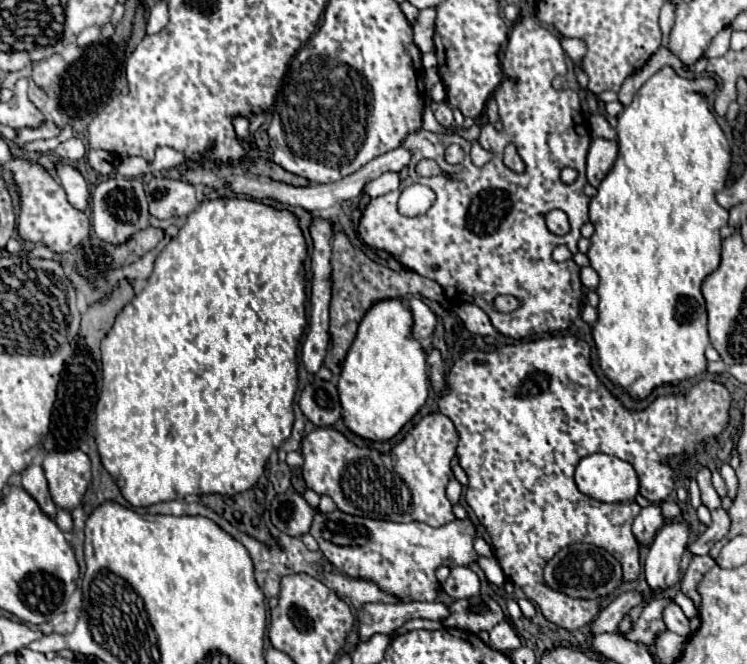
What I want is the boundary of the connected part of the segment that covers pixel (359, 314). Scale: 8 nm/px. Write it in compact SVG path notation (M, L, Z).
M343 232L335 234L333 240L333 256L331 256L331 308L329 308L329 316L331 316L331 350L325 356L325 366L333 372L339 374L347 356L347 350L355 338L357 332L357 324L361 322L361 318L365 316L365 312L379 300L383 298L405 298L407 294L421 294L429 300L441 302L443 300L443 290L437 282L429 280L429 278L421 278L415 272L393 272L387 266L377 264L375 260L371 260L367 254L363 254L359 248L355 248L349 238Z

